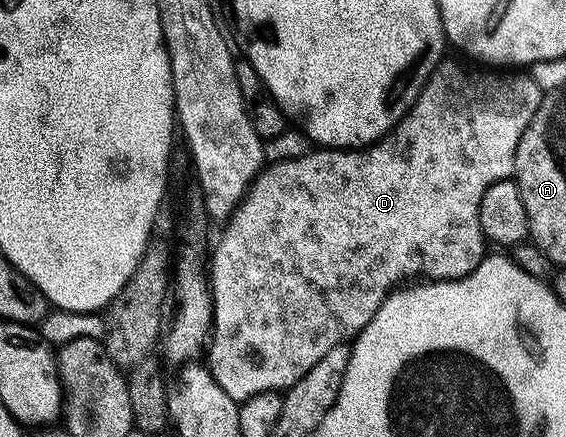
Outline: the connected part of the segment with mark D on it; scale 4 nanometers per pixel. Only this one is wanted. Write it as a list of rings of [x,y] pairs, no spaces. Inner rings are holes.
[[[440,62],[436,66],[435,72],[428,77],[427,84],[419,90],[413,106],[379,142],[362,149],[312,149],[296,159],[267,163],[252,181],[247,196],[236,205],[231,218],[222,224],[219,244],[216,245],[215,252],[212,250],[209,255],[212,321],[205,363],[217,385],[221,385],[221,389],[225,389],[229,397],[242,401],[253,397],[253,393],[287,391],[295,382],[301,381],[329,349],[354,340],[365,329],[365,325],[373,321],[388,293],[408,281],[464,279],[485,258],[485,240],[479,220],[481,197],[485,197],[485,189],[489,185],[514,176],[517,145],[533,113],[537,113],[541,88],[527,73],[500,73],[495,69],[474,71],[471,67],[447,62]]]

